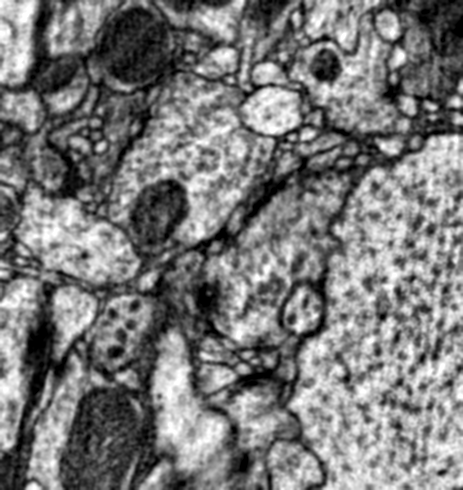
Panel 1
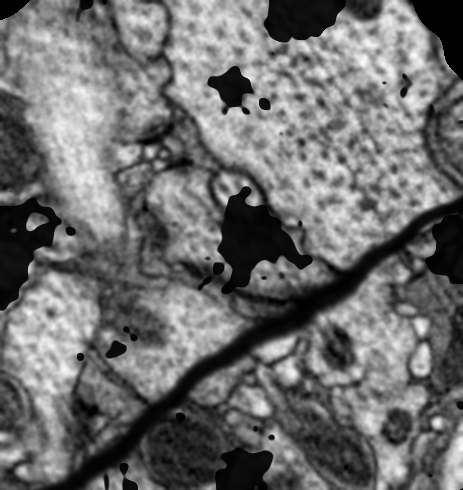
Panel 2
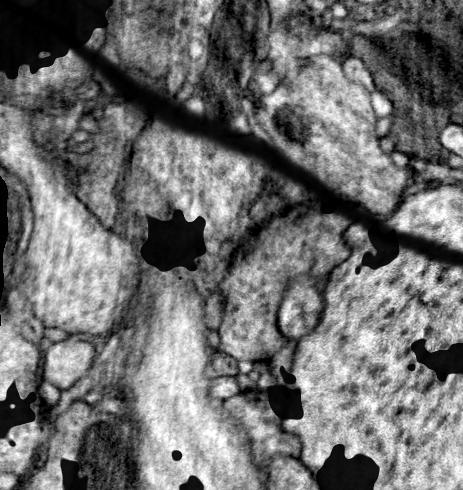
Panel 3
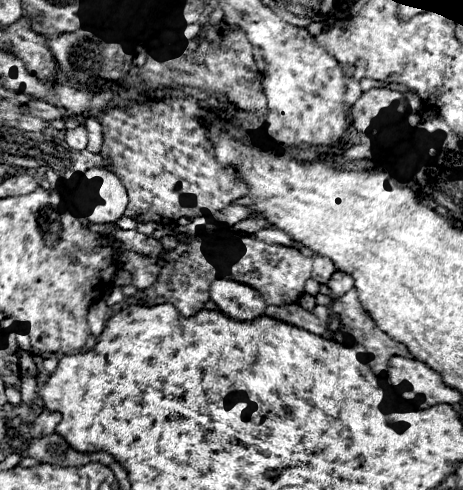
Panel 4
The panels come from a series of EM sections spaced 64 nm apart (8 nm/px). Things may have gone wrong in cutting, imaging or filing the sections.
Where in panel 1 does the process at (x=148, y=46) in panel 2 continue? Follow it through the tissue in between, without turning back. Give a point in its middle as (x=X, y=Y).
(x=291, y=467)

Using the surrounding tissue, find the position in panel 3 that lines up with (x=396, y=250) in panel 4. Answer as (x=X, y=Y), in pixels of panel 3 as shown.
(x=174, y=424)

